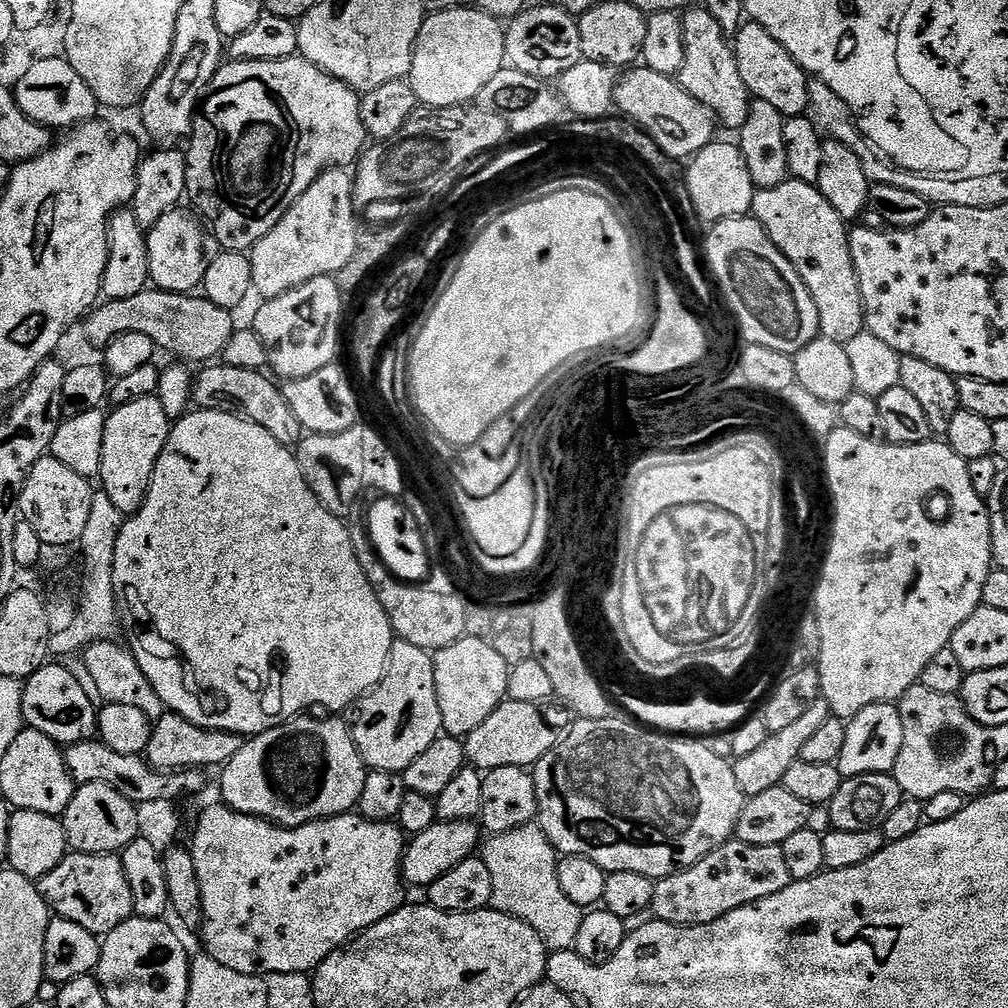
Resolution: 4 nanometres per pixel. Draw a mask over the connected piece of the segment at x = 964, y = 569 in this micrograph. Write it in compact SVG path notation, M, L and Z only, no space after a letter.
M837 426L829 435L828 468L835 488L836 504L839 509L839 520L831 522L830 532L835 537L832 552L828 557L824 581L820 584L819 597L814 601L814 613L818 622L821 638L821 654L818 661L820 673L820 696L828 703L829 713L835 719L849 721L854 719L866 706L875 704L891 704L899 701L906 690L920 682L922 670L938 650L949 647L954 630L974 614L974 610L982 604L982 586L986 586L986 578L994 570L992 559L992 535L990 534L990 518L985 497L979 496L970 486L968 461L954 454L947 442L929 442L926 444L889 444L884 440L862 438L862 434L854 434L854 430Z

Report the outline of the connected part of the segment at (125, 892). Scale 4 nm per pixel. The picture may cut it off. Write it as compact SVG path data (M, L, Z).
M72 852L64 856L50 874L38 882L42 898L57 917L78 922L85 930L90 930L97 938L108 936L122 922L132 919L132 895L130 882L126 882L126 870L122 870L119 855L86 854Z

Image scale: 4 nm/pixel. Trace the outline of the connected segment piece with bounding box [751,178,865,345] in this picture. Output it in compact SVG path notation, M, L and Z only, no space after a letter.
M790 178L785 184L759 189L752 203L751 215L764 227L774 246L778 246L778 250L786 254L794 270L798 270L806 290L810 290L810 298L814 298L814 306L818 306L820 336L848 345L858 333L865 331L862 294L858 290L858 274L854 270L854 258L850 254L848 241L850 228L840 217L838 210L834 210L834 206L826 202L819 188L814 184Z

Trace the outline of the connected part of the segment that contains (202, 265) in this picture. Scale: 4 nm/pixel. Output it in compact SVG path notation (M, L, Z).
M182 209L168 211L147 231L147 256L149 277L157 289L188 294L203 283L220 247L198 216L191 209Z

